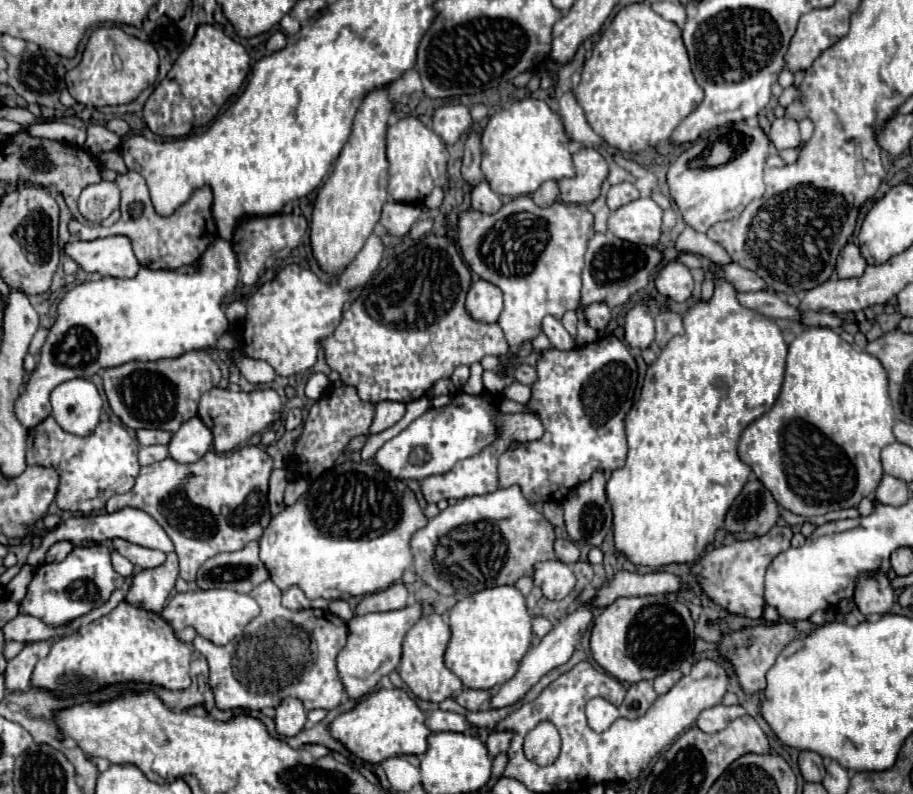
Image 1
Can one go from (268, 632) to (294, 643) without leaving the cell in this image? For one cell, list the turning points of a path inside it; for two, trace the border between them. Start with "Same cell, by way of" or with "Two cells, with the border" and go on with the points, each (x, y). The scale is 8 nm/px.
Same cell, by way of (282, 634)

